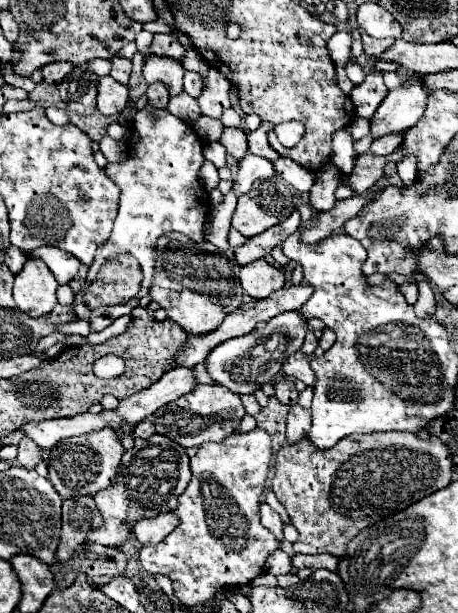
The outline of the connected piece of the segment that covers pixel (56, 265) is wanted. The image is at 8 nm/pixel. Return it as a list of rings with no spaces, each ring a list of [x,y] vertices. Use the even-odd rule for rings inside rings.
[[[39,247],[39,249],[29,251],[29,255],[43,259],[47,263],[47,267],[51,269],[51,273],[55,275],[59,285],[67,285],[77,275],[77,271],[81,267],[79,259],[75,259],[73,255],[69,255],[57,247]]]

